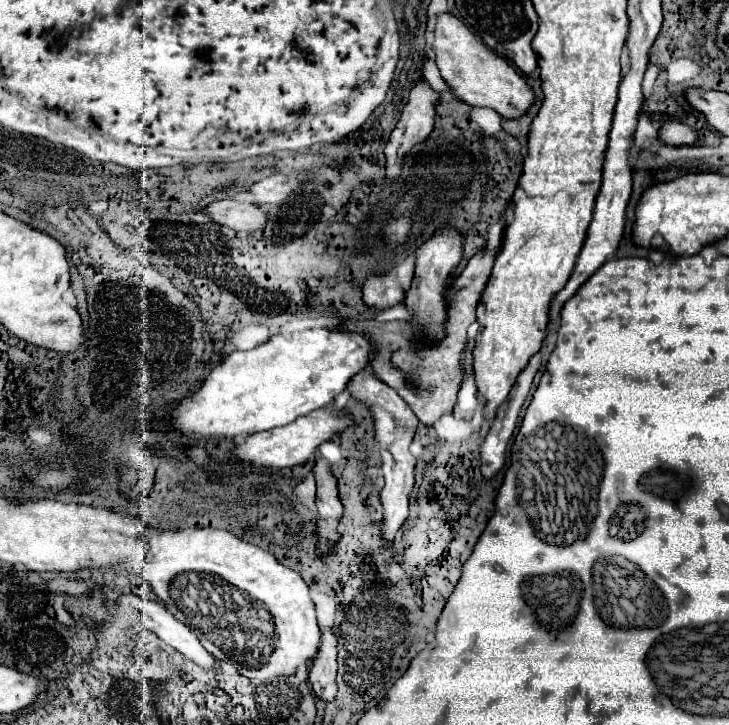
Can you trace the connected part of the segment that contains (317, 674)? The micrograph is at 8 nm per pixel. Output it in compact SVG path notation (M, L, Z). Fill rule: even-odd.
M324 630L322 632L322 644L320 644L318 656L314 658L310 678L308 678L308 684L314 692L314 696L324 700L324 702L332 702L336 698L336 692L338 692L338 686L336 686L336 672L338 672L336 654L338 652L336 652L334 634Z

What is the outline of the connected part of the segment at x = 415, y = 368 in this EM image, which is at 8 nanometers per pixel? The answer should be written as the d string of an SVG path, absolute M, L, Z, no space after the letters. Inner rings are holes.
M478 252L468 260L466 268L460 276L454 278L452 286L446 290L446 322L444 322L444 338L432 344L410 342L408 336L418 336L418 328L412 320L396 320L396 322L378 322L378 320L362 320L356 324L344 324L342 330L364 330L370 340L376 344L376 356L372 358L372 366L382 382L398 392L398 396L414 410L420 422L432 426L442 414L452 412L456 404L456 392L460 388L460 352L466 344L466 330L476 320L476 304L480 294L488 282L492 270L494 254Z

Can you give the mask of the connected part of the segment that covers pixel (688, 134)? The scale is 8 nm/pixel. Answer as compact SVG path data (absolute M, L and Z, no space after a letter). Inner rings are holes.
M668 120L658 130L658 140L666 146L694 146L698 140L698 132L678 120Z

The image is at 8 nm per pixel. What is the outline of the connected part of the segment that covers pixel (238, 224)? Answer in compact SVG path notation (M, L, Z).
M218 200L200 210L214 218L214 222L234 228L234 230L262 230L266 228L266 212L248 200Z

